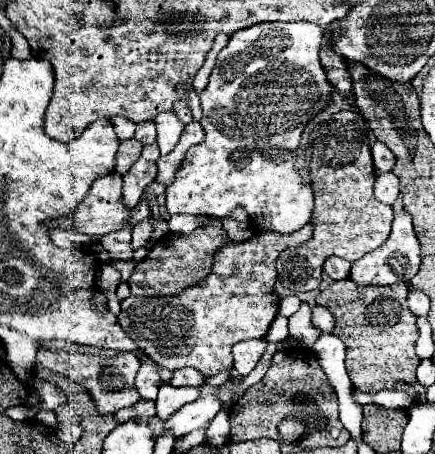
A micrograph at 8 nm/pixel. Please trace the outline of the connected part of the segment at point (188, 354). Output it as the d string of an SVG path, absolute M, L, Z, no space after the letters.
M309 222L301 232L295 232L293 236L277 236L277 232L263 232L255 234L247 242L229 242L221 252L215 254L215 262L211 268L211 274L199 284L185 288L181 294L175 296L129 296L121 300L121 312L117 316L119 326L127 332L131 340L137 342L137 346L147 352L147 356L163 366L163 368L179 368L179 366L193 366L199 372L211 374L221 372L227 368L227 348L241 340L249 338L265 338L275 314L277 304L269 298L273 292L277 272L275 272L275 260L285 248L301 246L313 236L313 224Z

